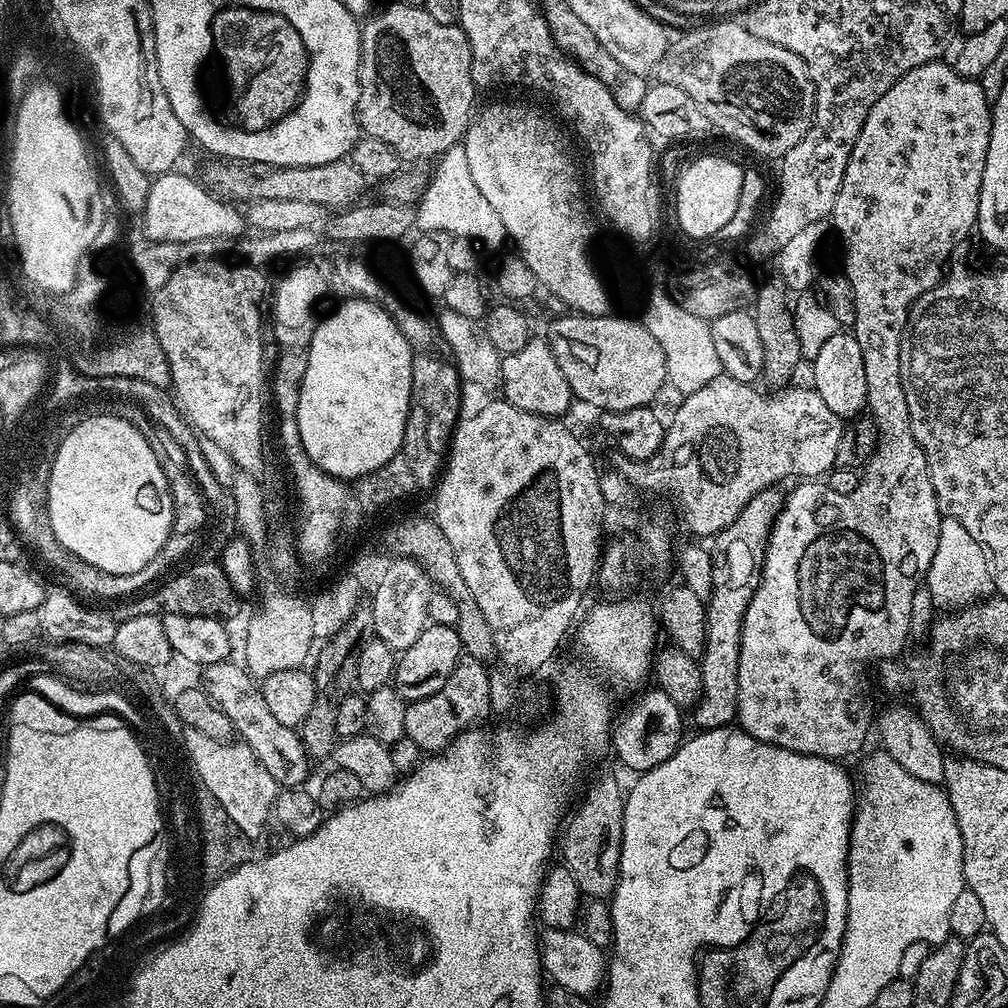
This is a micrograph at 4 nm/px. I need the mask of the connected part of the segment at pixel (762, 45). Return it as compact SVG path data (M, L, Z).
M729 18L712 22L708 30L698 30L696 35L688 31L683 33L680 41L669 47L660 64L655 68L659 83L678 86L678 90L686 90L694 102L708 116L709 125L717 128L724 136L737 140L744 148L757 152L760 156L779 158L786 154L810 130L812 115L816 109L816 87L810 78L810 70L798 54L791 50L782 50L782 46L774 46L774 42L766 42L762 38L754 38L743 23L735 24Z

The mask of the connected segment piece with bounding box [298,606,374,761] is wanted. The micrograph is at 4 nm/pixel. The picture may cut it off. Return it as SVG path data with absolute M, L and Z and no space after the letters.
M368 606L357 607L351 618L345 622L340 630L333 636L330 642L325 643L324 649L314 658L314 666L310 671L314 678L314 706L310 714L306 714L303 724L298 731L300 741L304 749L308 751L313 761L331 757L332 749L338 743L336 735L336 722L338 719L338 706L342 704L342 698L346 698L353 691L357 683L357 664L359 662L360 648L373 639L374 618L372 609Z

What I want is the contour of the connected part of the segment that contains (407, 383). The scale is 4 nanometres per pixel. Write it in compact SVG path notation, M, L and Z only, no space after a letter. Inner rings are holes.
M348 298L341 304L344 305L337 312L330 313L321 324L317 323L314 327L312 340L306 349L308 365L306 366L304 381L301 384L301 394L298 398L297 422L298 431L301 434L302 446L305 447L306 454L311 460L326 475L335 478L337 481L349 480L349 482L355 482L360 477L370 474L382 466L386 466L386 462L390 462L390 458L401 455L404 447L404 431L406 430L408 407L410 406L410 398L412 397L412 357L414 355L414 349L402 334L402 330L398 330L398 326L395 320L393 320L392 315L380 304L376 303L376 301L363 298Z

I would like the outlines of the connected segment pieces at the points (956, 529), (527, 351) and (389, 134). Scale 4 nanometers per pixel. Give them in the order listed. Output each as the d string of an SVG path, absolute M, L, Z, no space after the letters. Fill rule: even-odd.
M944 516L940 521L938 550L934 550L934 562L930 562L926 585L930 594L933 595L933 602L936 606L942 606L942 604L960 604L956 606L964 606L969 602L979 602L985 599L993 591L992 570L987 551L976 541L974 534L970 534L970 530L966 530L966 526L962 526L962 522L958 522L952 516Z
M533 338L522 346L522 350L514 350L514 354L504 356L500 361L499 391L503 399L509 400L518 410L526 410L530 414L563 417L563 412L571 404L574 397L566 378L562 378L562 370L558 370L558 362L550 350L547 339Z
M396 2L396 4L390 5L389 8L382 9L381 12L379 10L373 11L363 21L360 34L360 93L356 103L358 123L363 135L382 138L382 142L386 142L386 146L390 146L399 154L401 161L428 159L431 161L433 158L439 158L447 148L452 148L456 144L461 143L474 115L472 103L475 102L476 95L478 95L478 89L472 80L472 51L470 50L470 42L466 38L466 34L460 29L459 23L443 24L442 22L434 22L434 18L430 18L430 14L426 14L423 6L415 8L414 6L406 6L403 2Z

